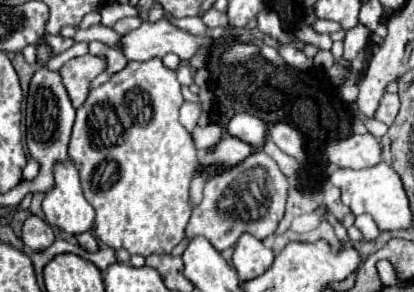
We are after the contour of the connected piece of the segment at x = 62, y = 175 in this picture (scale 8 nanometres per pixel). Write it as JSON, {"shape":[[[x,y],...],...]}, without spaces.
{"shape":[[[71,159],[65,163],[59,161],[53,167],[53,177],[55,185],[43,199],[45,221],[49,225],[57,225],[69,235],[89,231],[93,227],[95,211],[81,191],[77,167],[71,163]]]}

